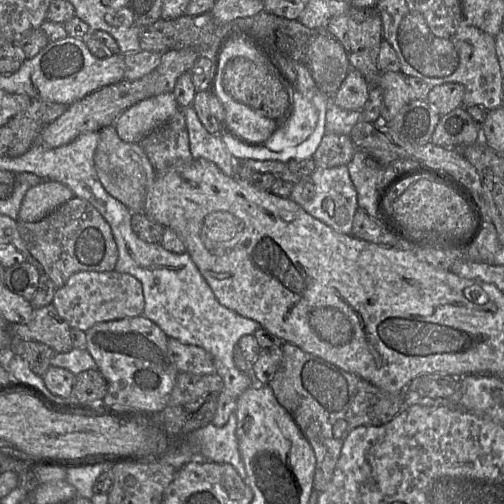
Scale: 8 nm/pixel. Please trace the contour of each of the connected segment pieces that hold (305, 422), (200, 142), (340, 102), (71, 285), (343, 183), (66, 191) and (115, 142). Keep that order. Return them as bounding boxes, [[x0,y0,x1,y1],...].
[[267,342,405,492],[180,106,237,177],[334,68,370,111],[52,270,144,332],[288,165,358,235],[18,181,73,222],[94,125,157,213]]

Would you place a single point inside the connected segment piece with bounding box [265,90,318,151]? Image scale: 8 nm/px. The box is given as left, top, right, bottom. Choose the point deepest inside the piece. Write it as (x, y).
(302, 122)

